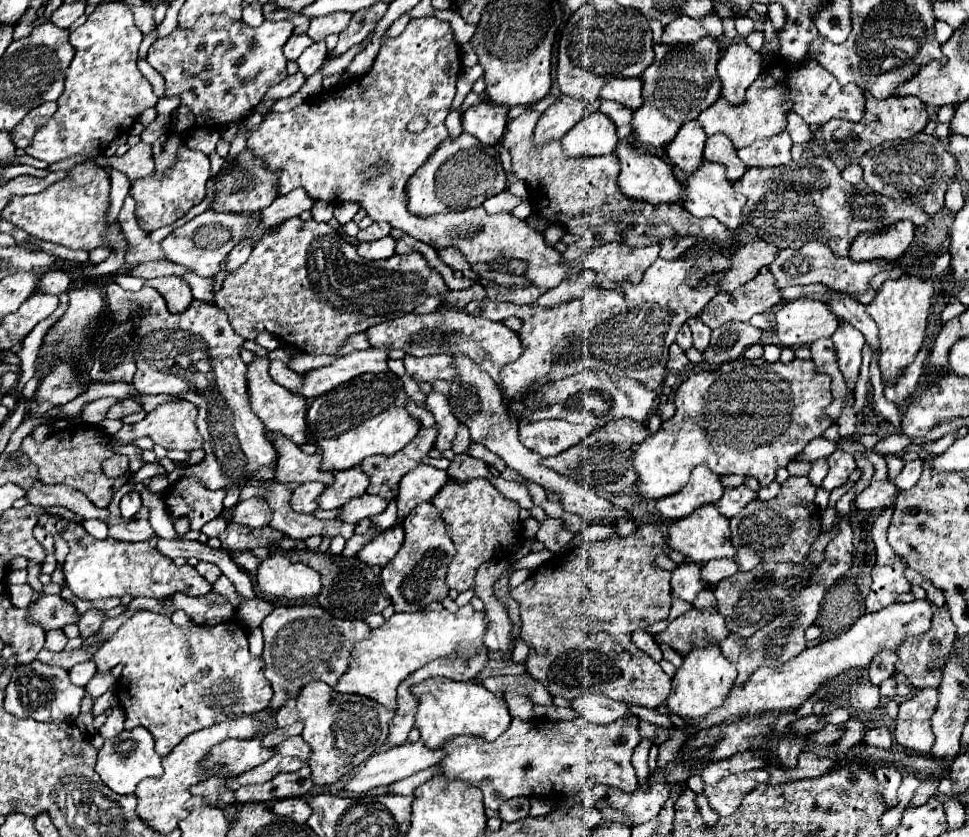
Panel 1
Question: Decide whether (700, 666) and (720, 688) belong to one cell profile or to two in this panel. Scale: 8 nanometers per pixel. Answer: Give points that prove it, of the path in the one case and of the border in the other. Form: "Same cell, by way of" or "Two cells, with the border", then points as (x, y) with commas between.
Same cell, by way of (707, 679)

